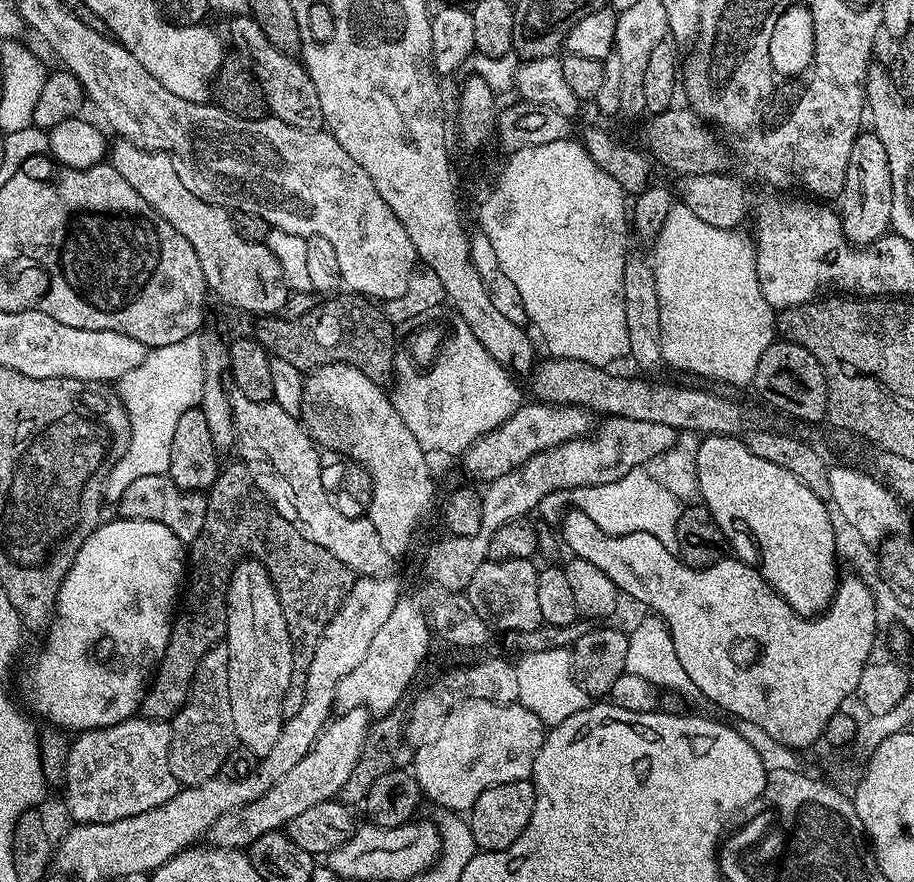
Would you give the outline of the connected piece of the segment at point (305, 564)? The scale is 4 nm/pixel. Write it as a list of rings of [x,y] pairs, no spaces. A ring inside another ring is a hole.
[[[243,462],[235,463],[223,465],[220,477],[206,493],[205,525],[188,548],[186,596],[183,595],[173,619],[170,642],[157,664],[150,689],[141,697],[138,710],[143,719],[169,721],[188,700],[196,664],[213,645],[221,643],[225,635],[224,600],[228,578],[240,558],[253,556],[256,559],[253,561],[259,562],[274,582],[286,614],[292,639],[292,667],[296,670],[308,669],[326,626],[358,579],[330,550],[302,538],[260,493],[248,467]]]

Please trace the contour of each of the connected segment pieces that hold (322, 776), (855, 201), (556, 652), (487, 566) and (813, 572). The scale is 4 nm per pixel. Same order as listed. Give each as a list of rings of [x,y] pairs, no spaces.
[[[354,708],[333,715],[306,758],[302,758],[302,762],[293,766],[284,777],[278,778],[278,782],[274,782],[266,794],[254,798],[254,802],[222,814],[222,818],[208,828],[207,843],[218,848],[247,850],[258,838],[262,838],[262,834],[281,831],[291,820],[298,818],[298,814],[310,810],[310,806],[337,799],[346,784],[346,778],[350,778],[350,770],[354,770],[362,754],[369,723],[370,712],[366,708]]]
[[[864,130],[850,150],[850,162],[846,166],[844,191],[839,197],[838,212],[841,230],[852,245],[866,245],[883,236],[892,227],[892,183],[890,182],[890,158],[886,158],[886,146],[875,131]]]
[[[567,648],[523,653],[515,663],[518,681],[518,702],[524,708],[539,716],[547,727],[558,725],[591,704],[592,698],[586,694],[572,672],[572,655]]]
[[[489,560],[480,564],[476,569],[473,580],[468,584],[466,595],[474,606],[474,610],[493,629],[501,628],[505,634],[513,632],[529,632],[540,627],[542,610],[538,610],[538,568],[527,560]]]
[[[708,434],[701,439],[697,452],[698,486],[703,507],[710,510],[714,522],[722,526],[731,551],[752,568],[758,568],[766,582],[799,616],[818,616],[831,604],[838,575],[831,511],[825,501],[818,499],[790,470],[782,470],[766,458],[758,458],[743,439],[732,434]]]

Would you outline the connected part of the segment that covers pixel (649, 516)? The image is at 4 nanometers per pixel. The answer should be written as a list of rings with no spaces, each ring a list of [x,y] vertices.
[[[637,470],[619,478],[616,482],[605,485],[590,485],[588,487],[571,489],[572,504],[577,509],[590,514],[594,522],[606,534],[621,536],[631,532],[654,534],[662,546],[676,548],[676,527],[682,511],[682,504],[674,494],[662,487],[650,476],[647,470]]]

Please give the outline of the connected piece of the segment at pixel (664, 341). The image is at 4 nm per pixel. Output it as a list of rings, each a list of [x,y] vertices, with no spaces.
[[[676,206],[676,216],[666,218],[660,237],[654,241],[656,256],[656,285],[660,307],[660,351],[663,363],[682,372],[721,380],[724,384],[751,385],[754,370],[758,370],[758,358],[778,336],[777,313],[762,296],[756,273],[756,251],[753,241],[740,230],[716,229],[706,225],[683,206]]]

